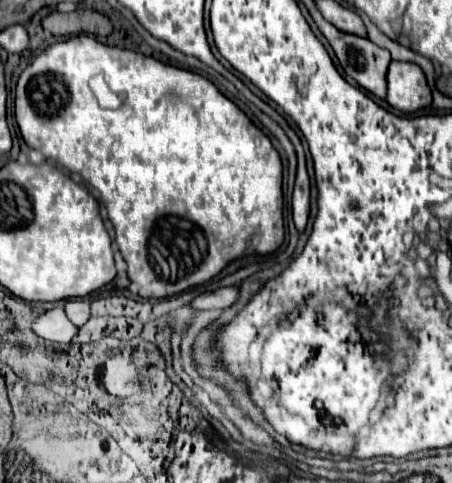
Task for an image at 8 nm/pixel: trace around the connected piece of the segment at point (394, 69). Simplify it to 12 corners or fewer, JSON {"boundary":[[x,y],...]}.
{"boundary":[[392,61],[386,101],[402,113],[432,103],[416,63]]}

